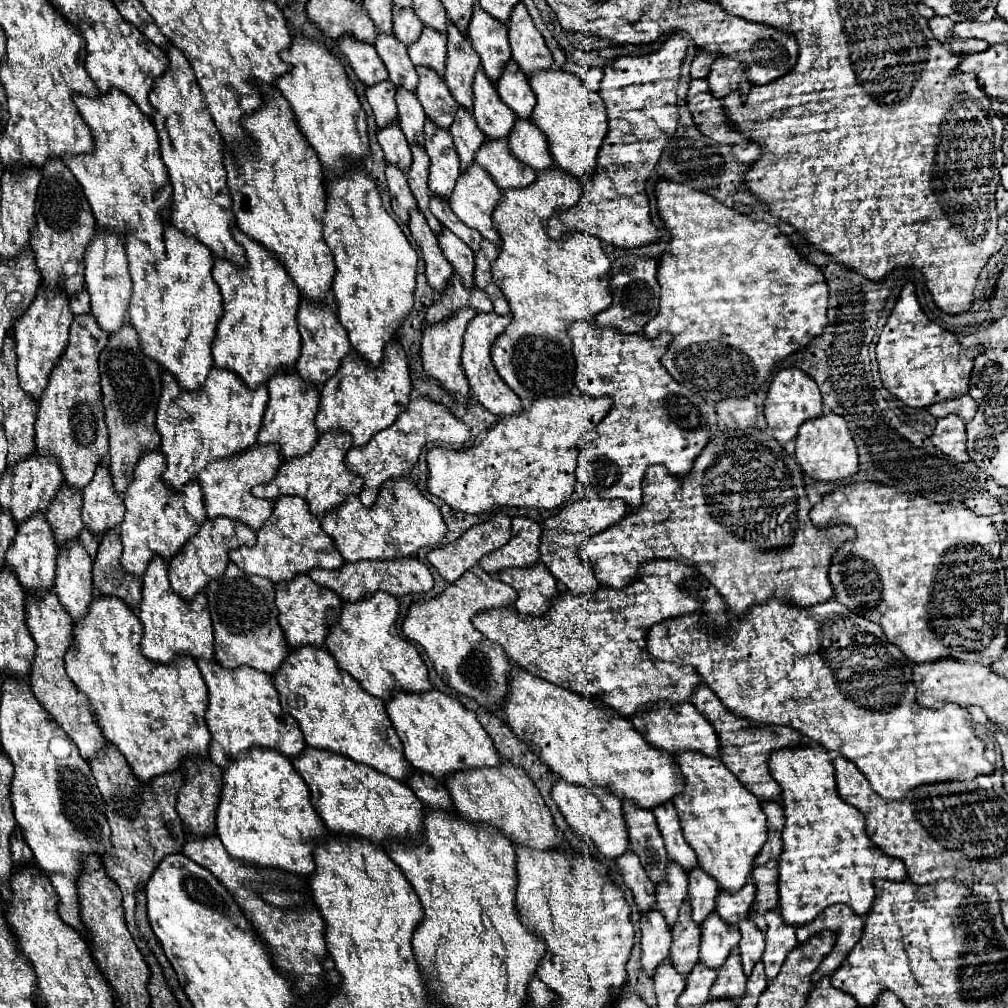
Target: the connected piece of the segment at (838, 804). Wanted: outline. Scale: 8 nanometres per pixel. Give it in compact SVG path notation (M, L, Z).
M810 742L802 748L782 748L770 758L770 774L782 786L782 806L786 814L786 824L782 830L784 852L778 858L780 866L780 914L788 926L800 928L810 924L826 906L842 902L854 910L858 916L866 916L876 900L874 880L884 878L892 882L904 882L908 878L906 866L898 858L890 858L874 846L874 842L866 836L864 830L864 816L854 806L846 804L840 794L836 792L834 782L834 766L828 758L828 752L822 750L818 744Z

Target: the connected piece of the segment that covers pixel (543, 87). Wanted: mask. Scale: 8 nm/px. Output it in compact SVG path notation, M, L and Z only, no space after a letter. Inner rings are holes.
M562 70L538 72L534 78L530 78L530 86L538 100L532 112L532 122L548 138L554 166L572 174L574 178L592 178L596 172L598 152L608 130L604 102L598 92L590 90L576 74Z

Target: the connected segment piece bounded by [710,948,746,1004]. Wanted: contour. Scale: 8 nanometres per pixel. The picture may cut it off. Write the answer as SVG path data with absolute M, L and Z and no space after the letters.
M734 948L730 952L728 960L724 962L724 966L718 968L718 978L716 978L710 994L714 998L726 998L726 1000L738 1004L742 1000L744 992L746 992L746 976L742 972L738 948Z

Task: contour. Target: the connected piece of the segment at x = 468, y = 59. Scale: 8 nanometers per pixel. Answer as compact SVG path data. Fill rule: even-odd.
M448 24L448 58L444 82L454 100L468 112L472 110L472 84L478 66L480 58L474 52L470 40L464 34L458 34L454 24Z

